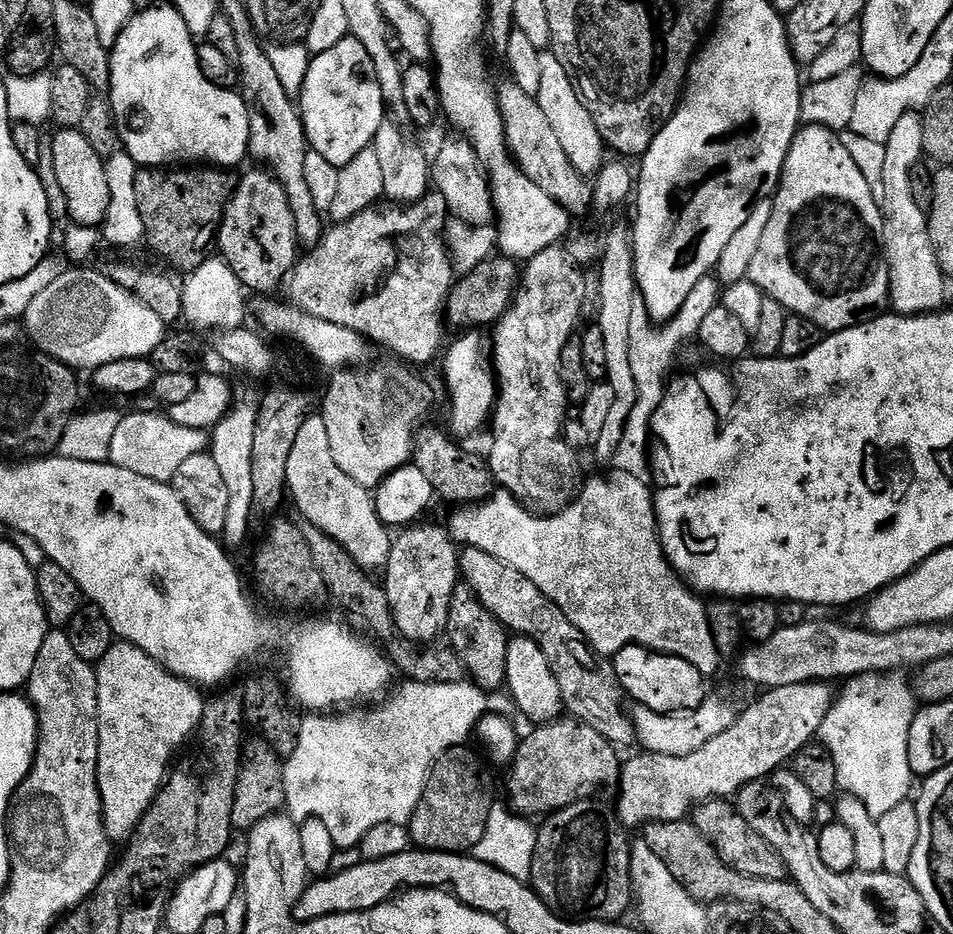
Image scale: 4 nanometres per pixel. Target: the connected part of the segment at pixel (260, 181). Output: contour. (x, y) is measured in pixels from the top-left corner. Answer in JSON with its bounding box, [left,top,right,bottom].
[218,170,298,294]

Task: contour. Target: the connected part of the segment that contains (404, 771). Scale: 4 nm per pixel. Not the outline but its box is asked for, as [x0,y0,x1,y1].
[284,679,490,850]

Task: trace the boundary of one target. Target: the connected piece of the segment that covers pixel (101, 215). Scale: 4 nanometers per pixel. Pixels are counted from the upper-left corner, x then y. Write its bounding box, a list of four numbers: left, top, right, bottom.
[50,128,110,228]

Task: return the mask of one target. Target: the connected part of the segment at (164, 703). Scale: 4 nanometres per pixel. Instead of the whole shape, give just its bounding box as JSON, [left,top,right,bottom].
[95,642,206,846]

